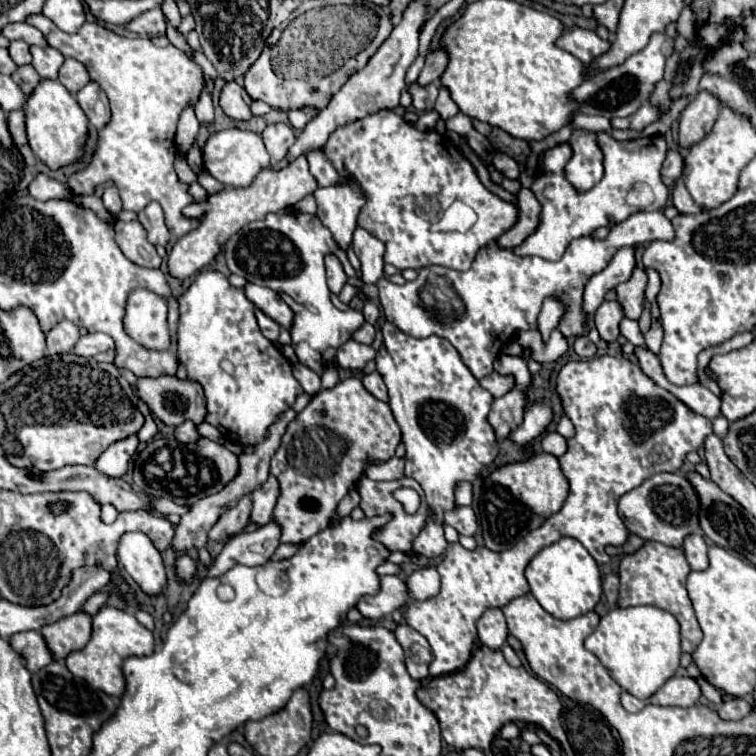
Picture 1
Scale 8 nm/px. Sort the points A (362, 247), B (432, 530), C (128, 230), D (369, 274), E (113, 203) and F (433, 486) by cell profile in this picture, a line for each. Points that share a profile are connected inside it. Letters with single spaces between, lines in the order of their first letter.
A D
B F
C
E

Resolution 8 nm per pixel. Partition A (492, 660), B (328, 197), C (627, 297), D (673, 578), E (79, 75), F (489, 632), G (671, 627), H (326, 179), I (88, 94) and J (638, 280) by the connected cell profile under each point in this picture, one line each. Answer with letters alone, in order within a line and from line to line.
A
B
C J
D
E
F
G
H
I

